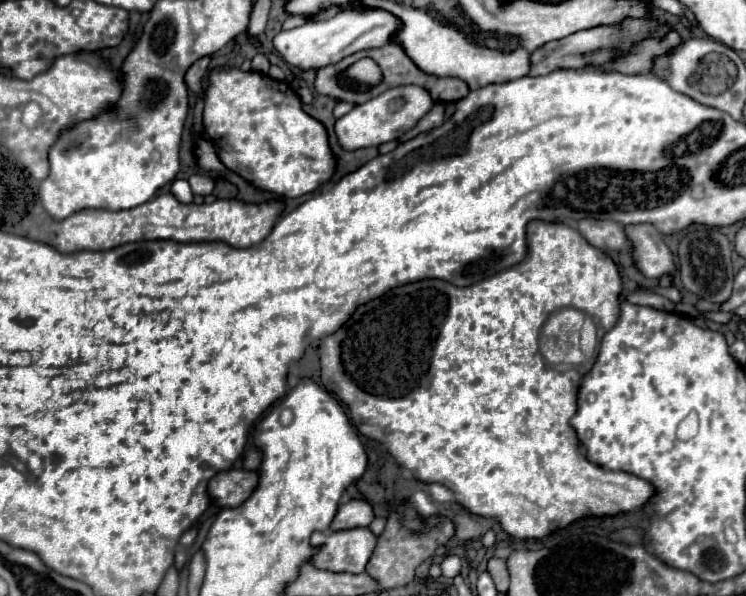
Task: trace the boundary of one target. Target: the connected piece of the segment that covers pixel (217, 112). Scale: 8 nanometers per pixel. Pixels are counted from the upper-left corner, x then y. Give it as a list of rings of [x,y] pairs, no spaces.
[[[213,68],[207,74],[203,102],[201,136],[213,140],[215,152],[227,170],[243,176],[257,190],[297,198],[315,192],[333,178],[337,160],[329,146],[327,128],[303,110],[301,98],[287,82],[253,70]]]

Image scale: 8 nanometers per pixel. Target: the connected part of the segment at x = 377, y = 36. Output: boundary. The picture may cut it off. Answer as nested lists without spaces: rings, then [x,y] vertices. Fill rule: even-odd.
[[[355,6],[355,8],[345,8],[337,16],[325,22],[307,22],[299,28],[293,30],[283,30],[275,36],[273,44],[275,50],[291,64],[301,70],[317,70],[321,66],[333,64],[343,60],[349,54],[355,54],[359,50],[369,50],[369,48],[379,48],[385,46],[395,38],[395,34],[403,28],[403,22],[381,8],[365,8],[365,6]]]

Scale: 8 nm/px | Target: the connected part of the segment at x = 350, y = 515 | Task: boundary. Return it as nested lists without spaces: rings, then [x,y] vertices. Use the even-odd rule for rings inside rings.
[[[351,500],[343,506],[339,506],[331,530],[349,530],[359,526],[369,526],[373,520],[373,510],[365,500]]]

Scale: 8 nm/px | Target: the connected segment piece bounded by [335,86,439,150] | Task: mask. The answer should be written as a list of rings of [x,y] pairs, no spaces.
[[[421,86],[389,88],[383,94],[379,94],[377,98],[371,98],[369,102],[355,106],[349,114],[345,114],[343,118],[337,120],[335,132],[337,132],[339,144],[345,150],[357,150],[357,148],[365,148],[365,146],[379,146],[379,144],[385,144],[389,140],[397,140],[407,130],[415,128],[417,122],[435,104],[439,104],[439,100],[431,98],[431,94]]]

